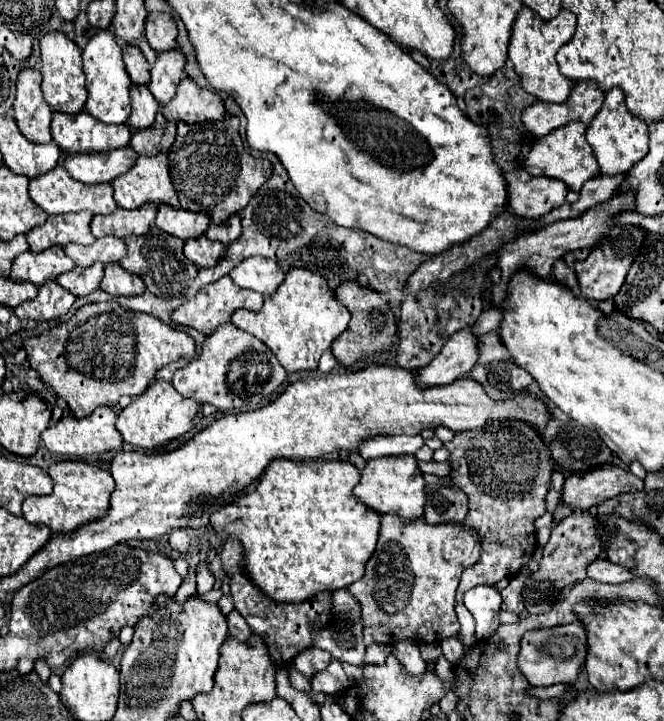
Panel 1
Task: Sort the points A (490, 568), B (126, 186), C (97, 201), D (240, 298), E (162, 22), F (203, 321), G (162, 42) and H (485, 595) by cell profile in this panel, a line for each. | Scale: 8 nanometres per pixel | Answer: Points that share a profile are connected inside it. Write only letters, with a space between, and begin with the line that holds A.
A
B
C
D F
E G
H

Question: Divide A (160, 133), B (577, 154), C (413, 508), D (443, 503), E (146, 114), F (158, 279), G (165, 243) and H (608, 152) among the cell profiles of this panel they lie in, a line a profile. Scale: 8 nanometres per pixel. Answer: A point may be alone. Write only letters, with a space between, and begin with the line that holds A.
A
B
C
D
E
F G
H

